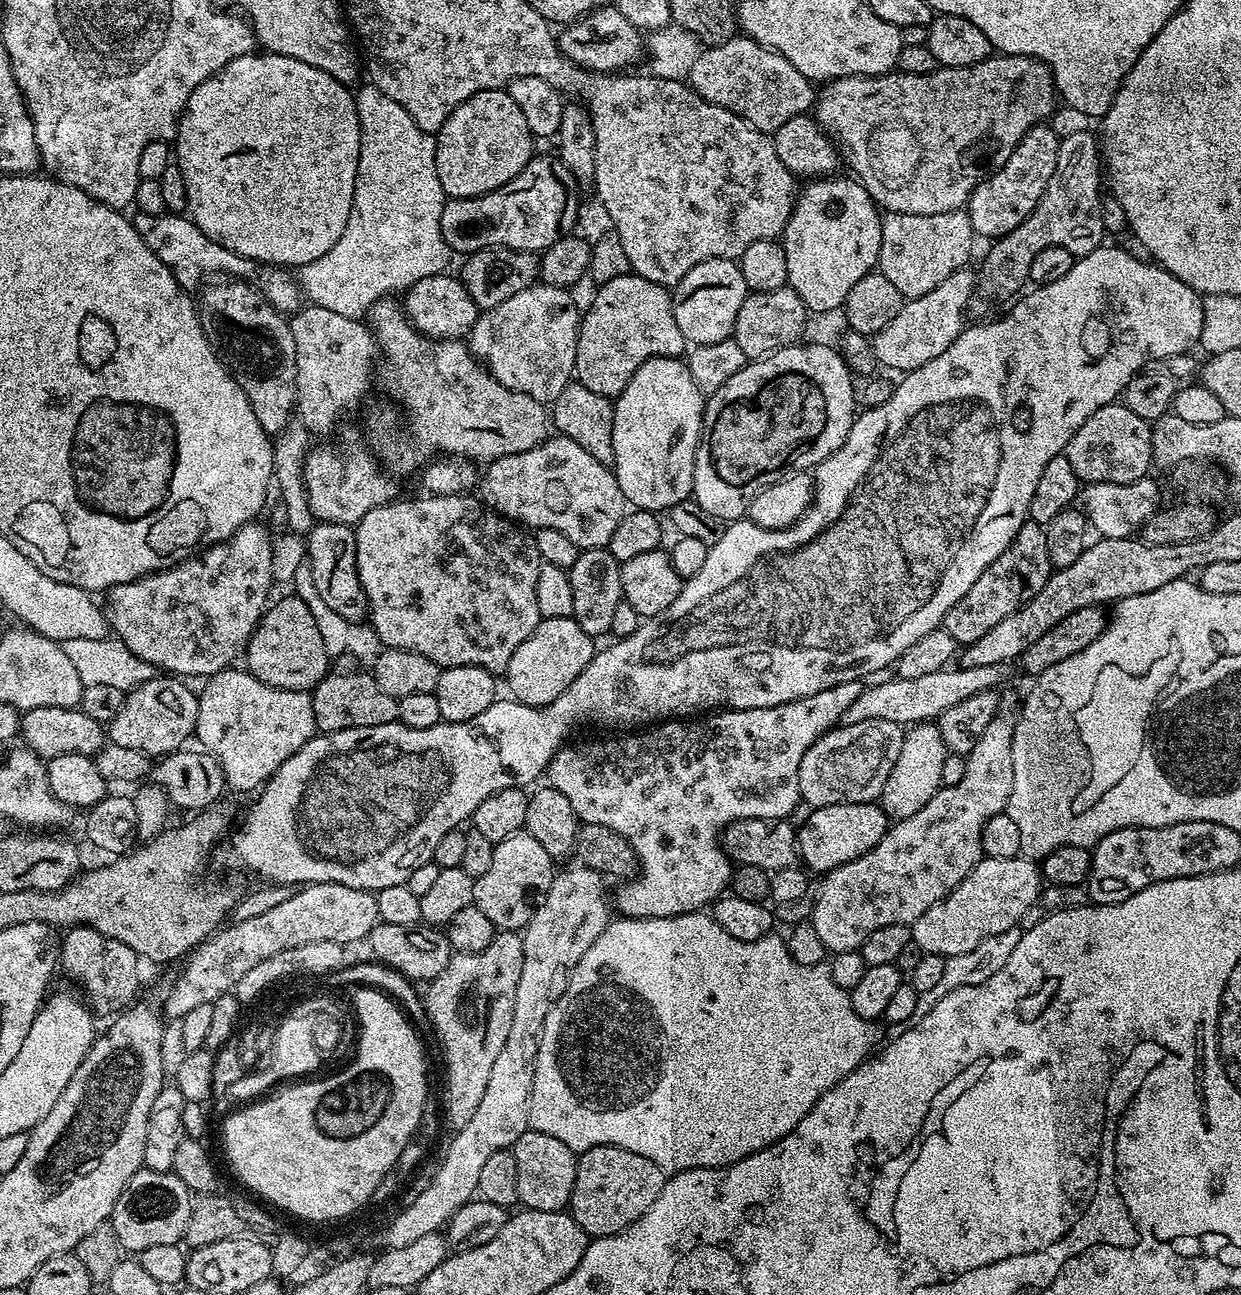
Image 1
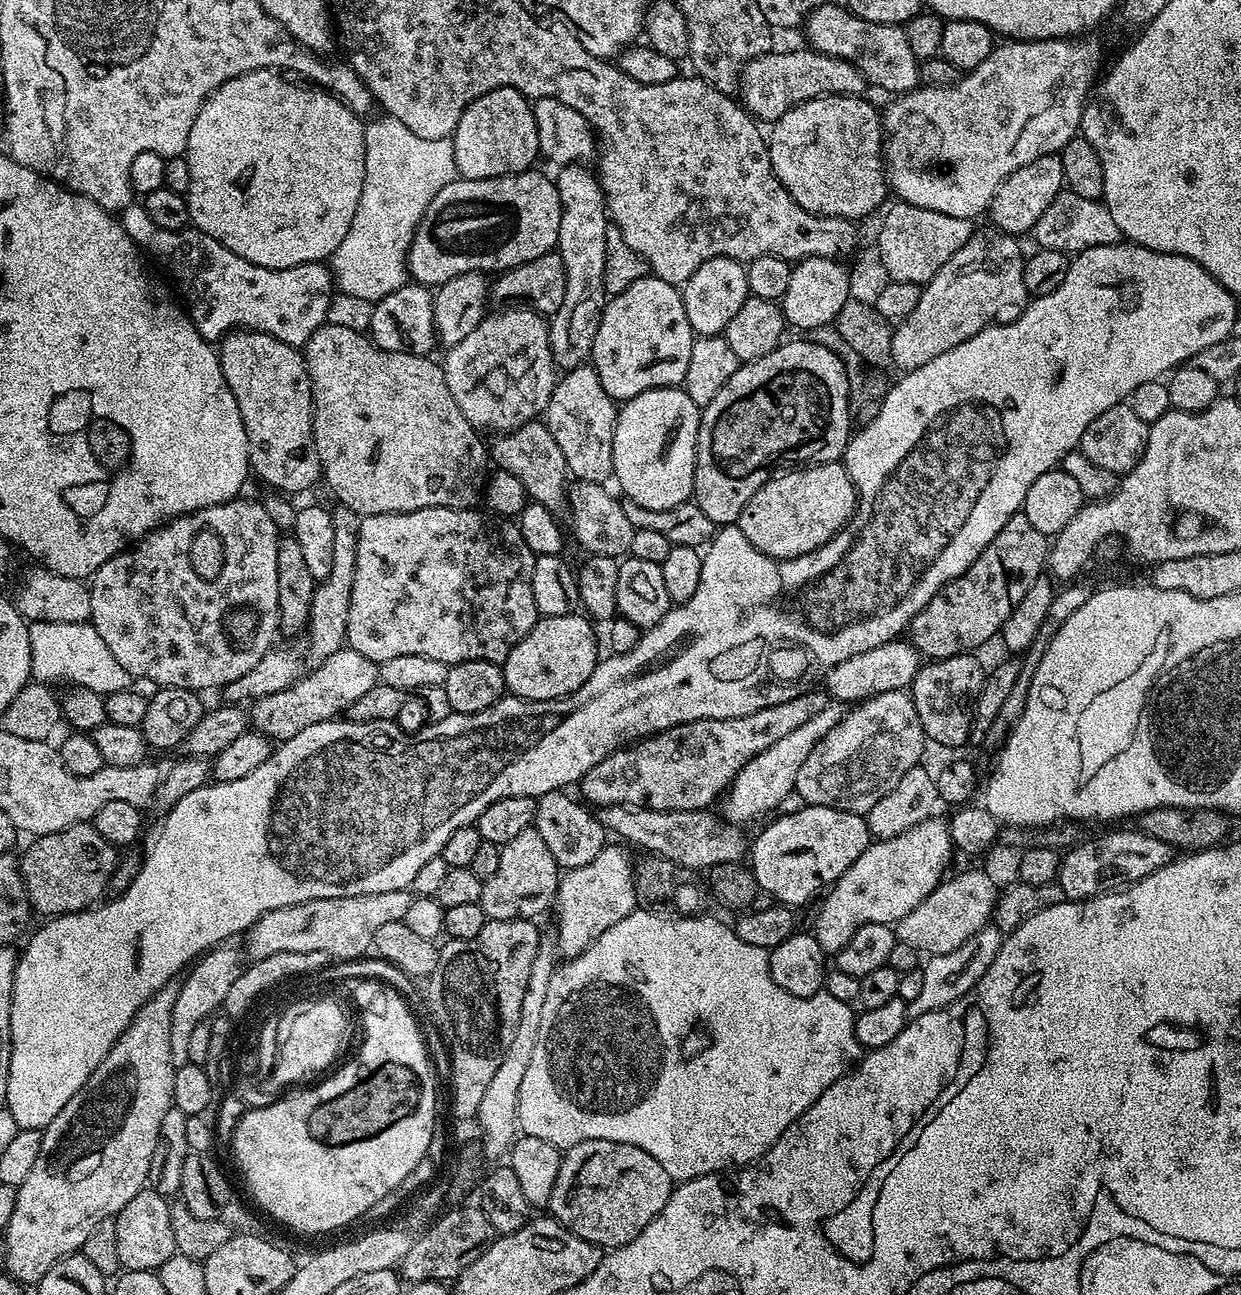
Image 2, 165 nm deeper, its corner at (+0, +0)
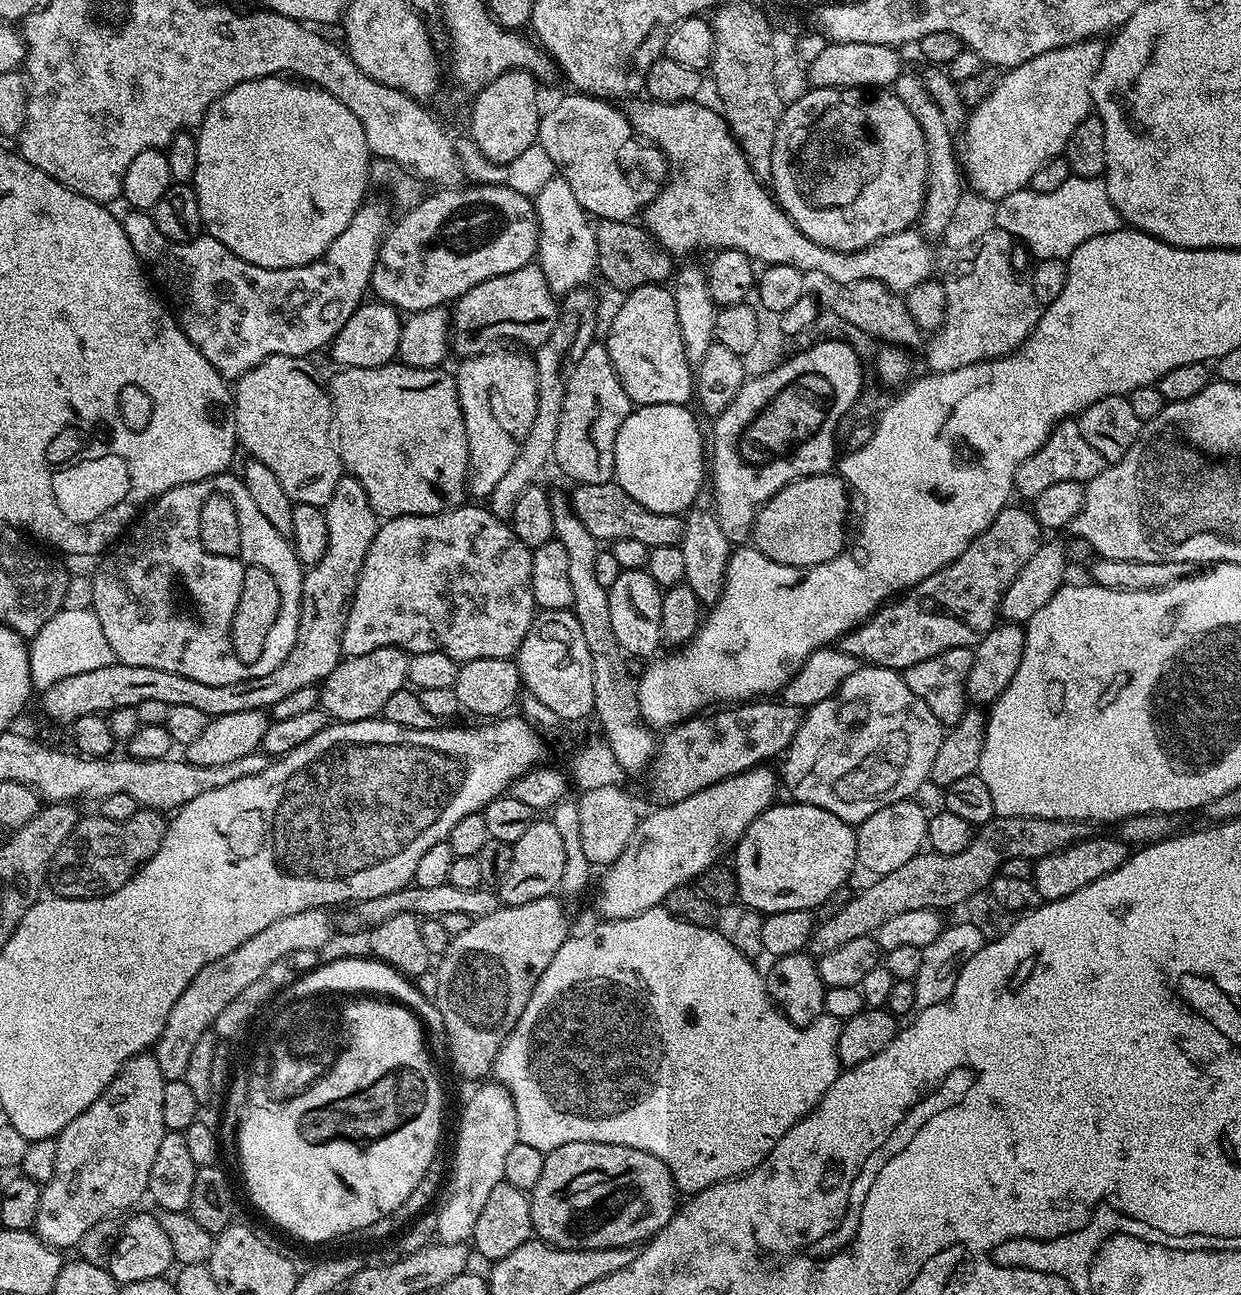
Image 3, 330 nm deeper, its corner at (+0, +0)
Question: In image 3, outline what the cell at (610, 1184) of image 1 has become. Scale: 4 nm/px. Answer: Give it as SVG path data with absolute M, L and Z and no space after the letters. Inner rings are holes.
M566 1142L566 1146L558 1146L553 1152L547 1153L542 1166L542 1175L538 1178L538 1186L532 1188L530 1199L533 1233L545 1244L562 1250L598 1250L599 1248L626 1248L639 1245L641 1242L651 1240L658 1230L662 1230L662 1226L670 1222L670 1218L676 1213L678 1207L678 1193L672 1171L658 1158L654 1158L654 1154L646 1154L646 1150L634 1150L630 1146L603 1144L602 1142Z

